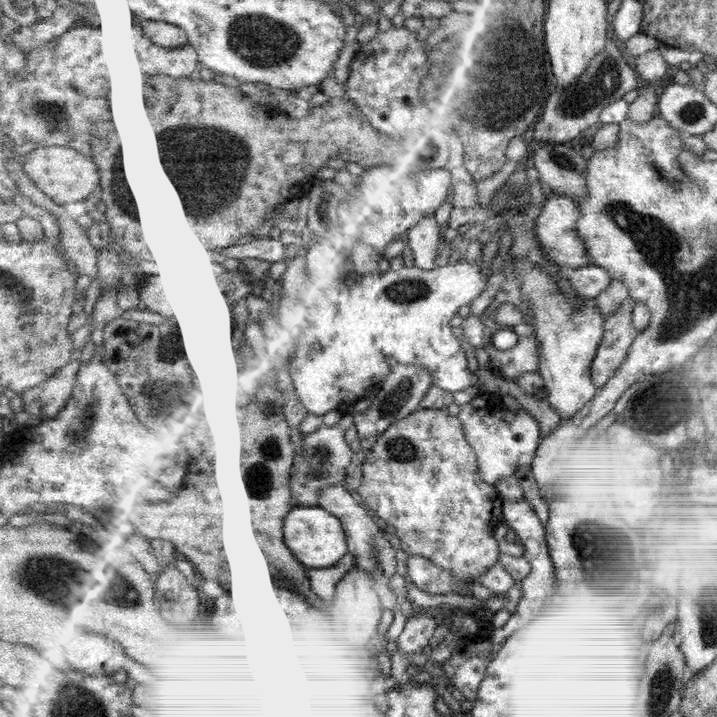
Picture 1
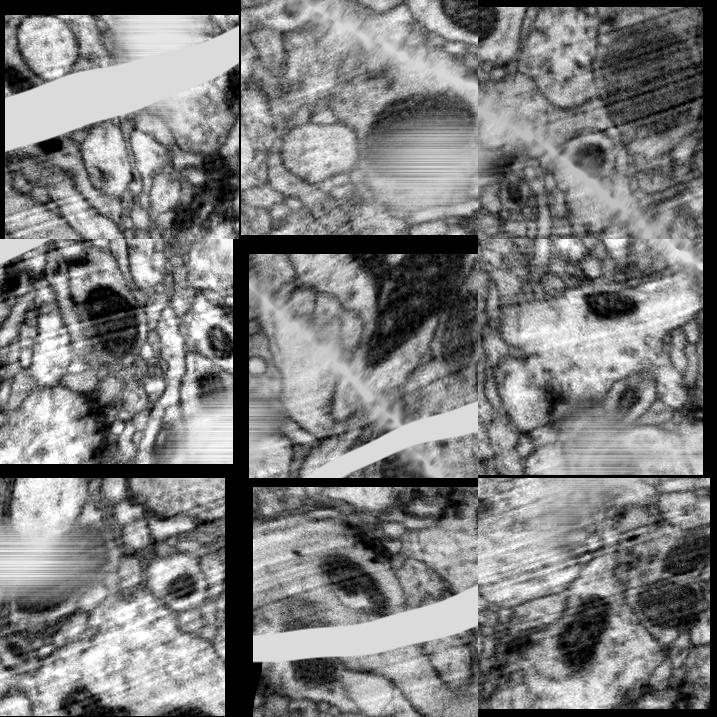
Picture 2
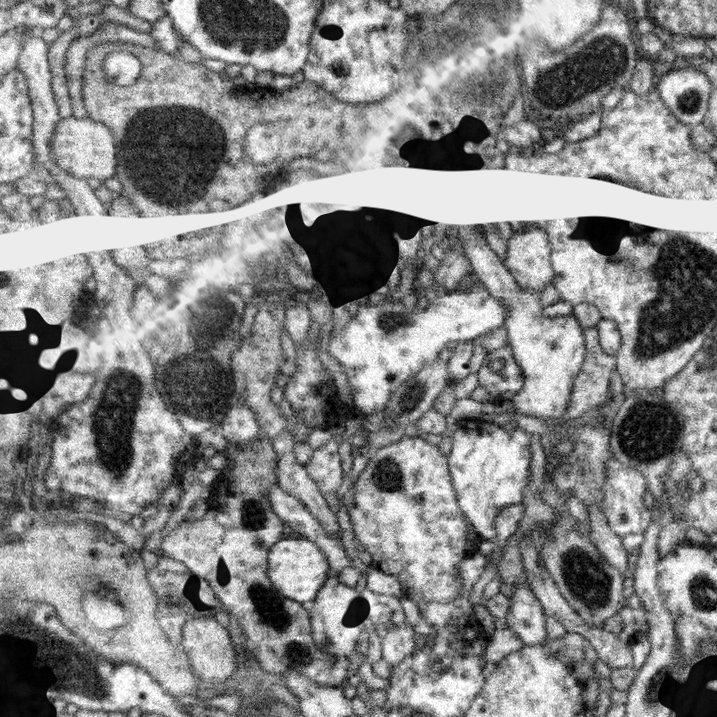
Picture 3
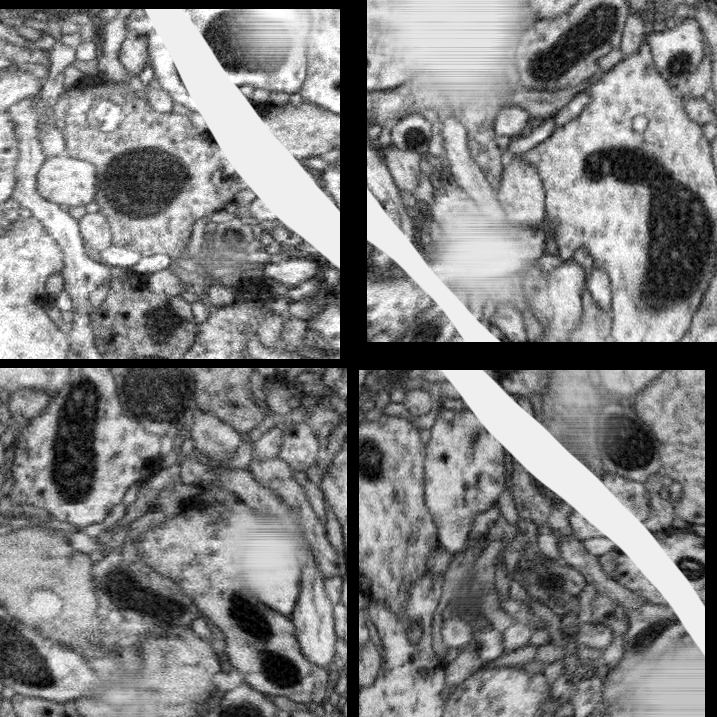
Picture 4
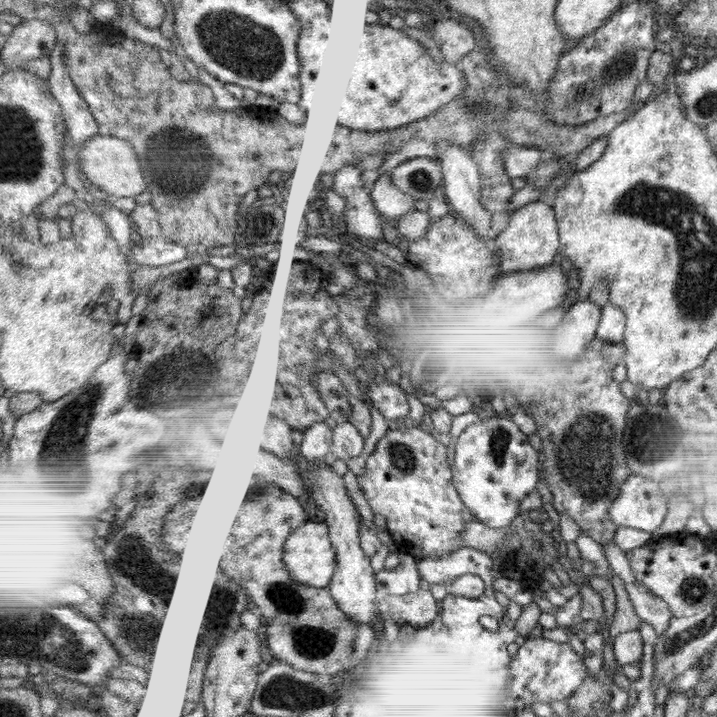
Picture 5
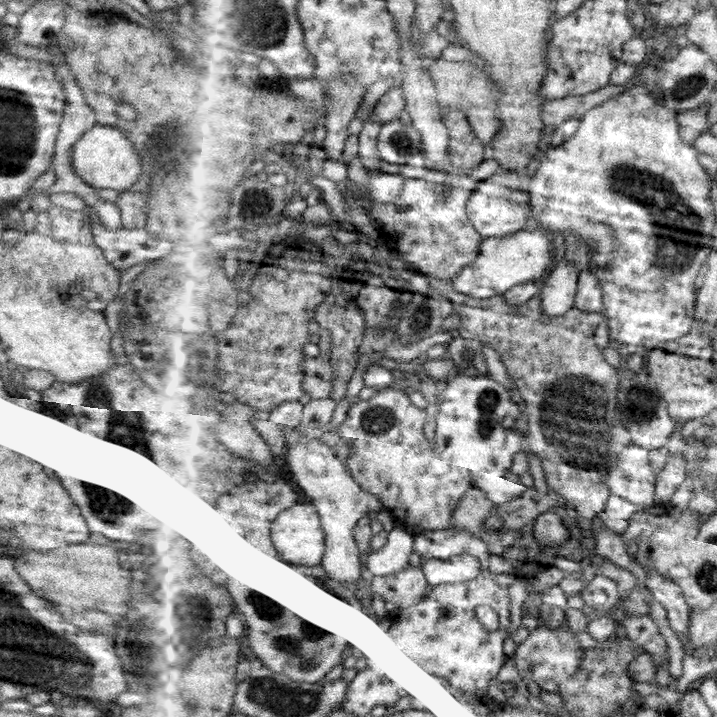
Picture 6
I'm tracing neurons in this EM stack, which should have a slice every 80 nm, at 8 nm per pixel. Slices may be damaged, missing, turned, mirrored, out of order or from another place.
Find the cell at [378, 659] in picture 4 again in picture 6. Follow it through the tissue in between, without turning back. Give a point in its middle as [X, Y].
[408, 588]

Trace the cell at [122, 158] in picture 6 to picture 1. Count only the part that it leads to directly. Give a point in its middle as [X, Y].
[65, 176]

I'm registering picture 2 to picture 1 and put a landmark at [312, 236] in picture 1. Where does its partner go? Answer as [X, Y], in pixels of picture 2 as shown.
[509, 211]

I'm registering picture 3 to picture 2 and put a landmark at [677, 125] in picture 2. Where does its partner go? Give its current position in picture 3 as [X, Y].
[497, 104]

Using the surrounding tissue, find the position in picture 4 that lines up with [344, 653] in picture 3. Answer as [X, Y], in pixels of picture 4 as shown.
[324, 677]

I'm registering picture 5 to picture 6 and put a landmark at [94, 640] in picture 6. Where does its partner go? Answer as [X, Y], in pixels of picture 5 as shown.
[70, 613]

